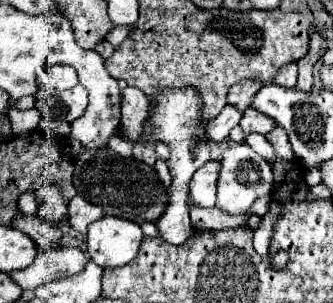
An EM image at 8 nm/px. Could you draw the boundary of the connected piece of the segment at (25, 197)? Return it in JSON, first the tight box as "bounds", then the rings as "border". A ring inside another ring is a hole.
{"bounds":[18,192,38,214],"border":[[[24,192],[24,194],[20,196],[18,208],[20,208],[20,212],[24,212],[24,214],[36,214],[36,212],[38,212],[36,192]]]}

